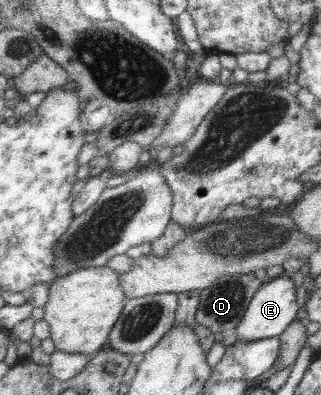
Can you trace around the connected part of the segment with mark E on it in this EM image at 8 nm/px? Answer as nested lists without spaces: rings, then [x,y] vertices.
[[[285,272],[266,283],[261,283],[253,293],[240,321],[236,324],[237,339],[240,342],[248,342],[279,336],[296,318],[298,306],[296,305],[295,291],[296,287]]]

